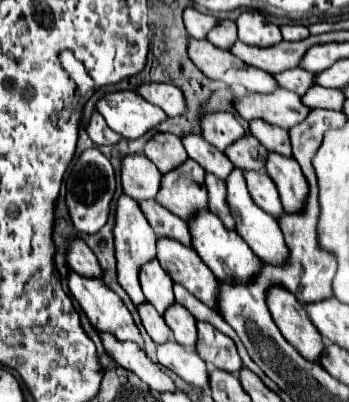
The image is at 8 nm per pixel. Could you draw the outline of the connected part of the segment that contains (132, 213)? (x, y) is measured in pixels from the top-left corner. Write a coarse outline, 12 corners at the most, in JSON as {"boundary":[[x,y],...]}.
{"boundary":[[121,196],[115,214],[119,284],[135,306],[143,262],[155,260],[157,234],[139,204]]}

